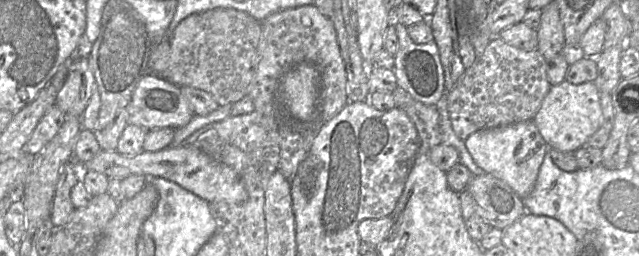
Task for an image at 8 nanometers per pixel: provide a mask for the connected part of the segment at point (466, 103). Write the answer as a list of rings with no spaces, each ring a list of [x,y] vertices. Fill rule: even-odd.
[[[493,37],[483,54],[470,68],[465,69],[464,74],[448,94],[447,109],[456,136],[465,142],[470,135],[482,129],[533,120],[551,88],[546,70],[546,60],[538,49],[524,51],[507,44],[499,37]]]

